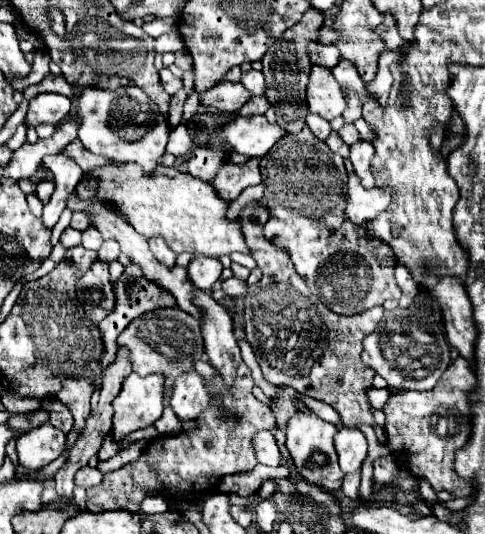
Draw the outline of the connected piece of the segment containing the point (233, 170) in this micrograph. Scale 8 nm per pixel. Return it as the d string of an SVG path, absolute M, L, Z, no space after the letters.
M249 159L239 165L223 163L223 169L217 173L215 181L211 181L223 193L223 197L227 197L227 201L233 201L247 185L258 185L261 182L259 159Z

